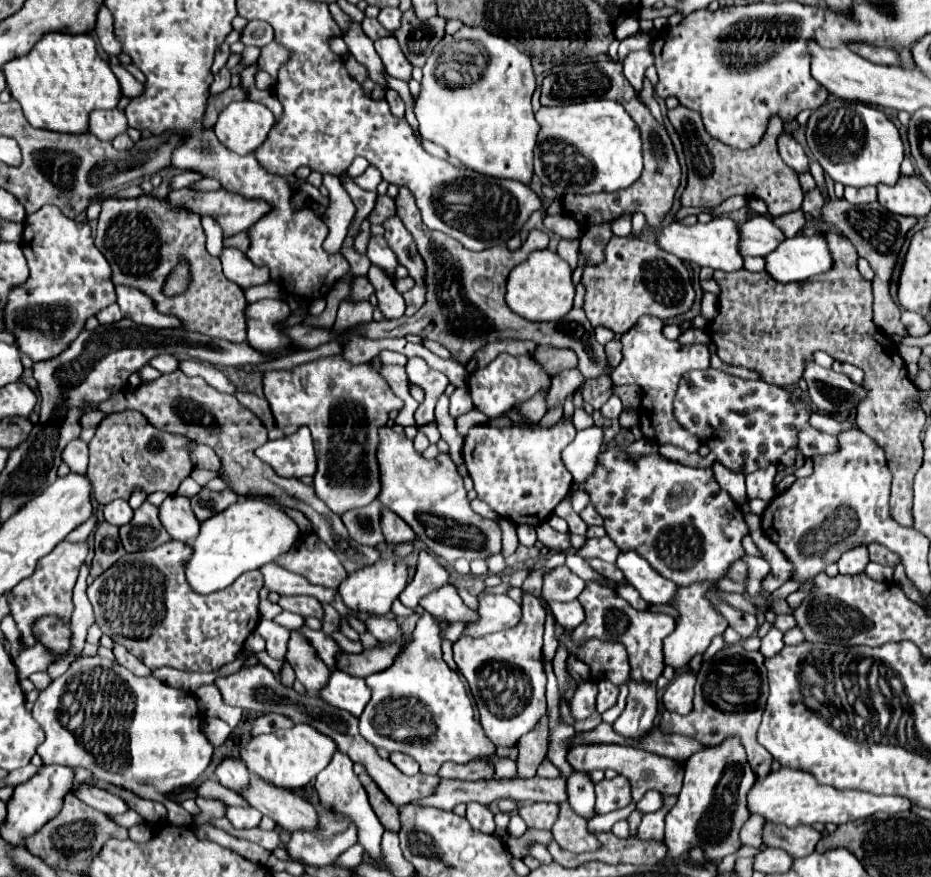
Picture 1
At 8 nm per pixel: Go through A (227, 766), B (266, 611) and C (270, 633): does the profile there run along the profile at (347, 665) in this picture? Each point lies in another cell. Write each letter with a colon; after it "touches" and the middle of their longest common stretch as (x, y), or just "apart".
A: apart
B: apart
C: apart

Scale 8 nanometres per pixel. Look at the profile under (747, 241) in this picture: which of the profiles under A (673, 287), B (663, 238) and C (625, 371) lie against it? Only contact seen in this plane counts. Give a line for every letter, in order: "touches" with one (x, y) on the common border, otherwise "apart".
A: apart
B: touches (737, 242)
C: apart

